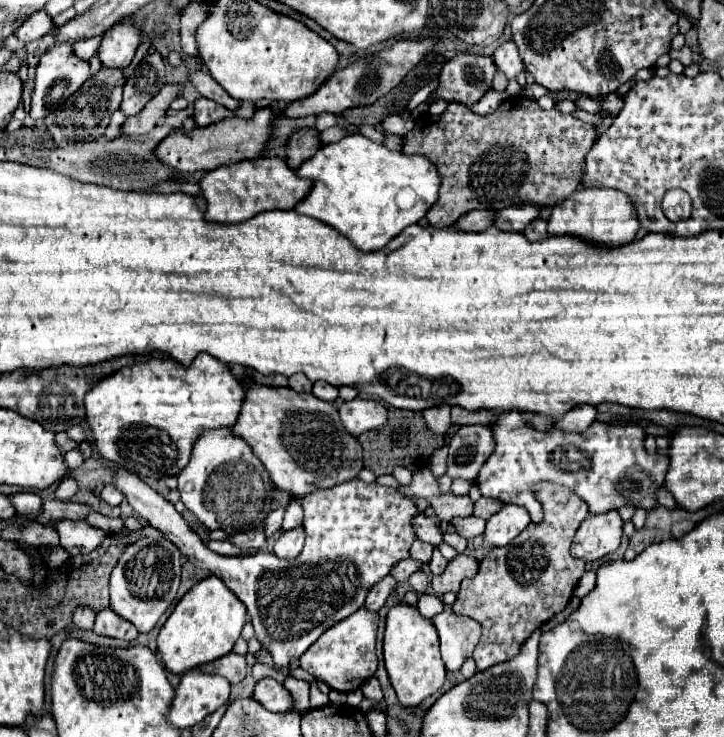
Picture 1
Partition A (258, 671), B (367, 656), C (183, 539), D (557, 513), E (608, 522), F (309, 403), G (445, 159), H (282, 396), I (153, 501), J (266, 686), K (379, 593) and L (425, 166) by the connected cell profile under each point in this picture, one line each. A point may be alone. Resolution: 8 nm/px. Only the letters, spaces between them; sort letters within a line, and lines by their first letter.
A
B
C I
D
E
F H
G
J
K
L

